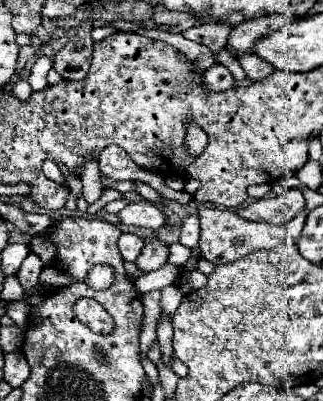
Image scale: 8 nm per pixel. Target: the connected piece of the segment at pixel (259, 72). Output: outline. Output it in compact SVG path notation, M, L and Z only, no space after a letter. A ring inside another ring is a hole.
M250 54L250 56L240 56L238 58L240 66L244 68L244 72L248 74L248 78L254 82L254 80L264 80L270 76L270 72L274 72L274 66L268 64L266 60L258 58L256 54Z

